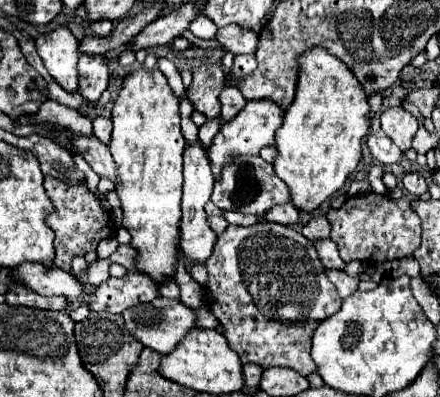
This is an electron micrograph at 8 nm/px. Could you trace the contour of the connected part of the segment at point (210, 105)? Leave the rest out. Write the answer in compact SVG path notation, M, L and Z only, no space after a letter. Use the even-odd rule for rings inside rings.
M200 63L196 71L192 71L192 85L188 87L188 99L194 103L194 109L204 113L208 119L220 115L220 101L218 95L224 87L226 75L222 65L208 67L208 63Z

